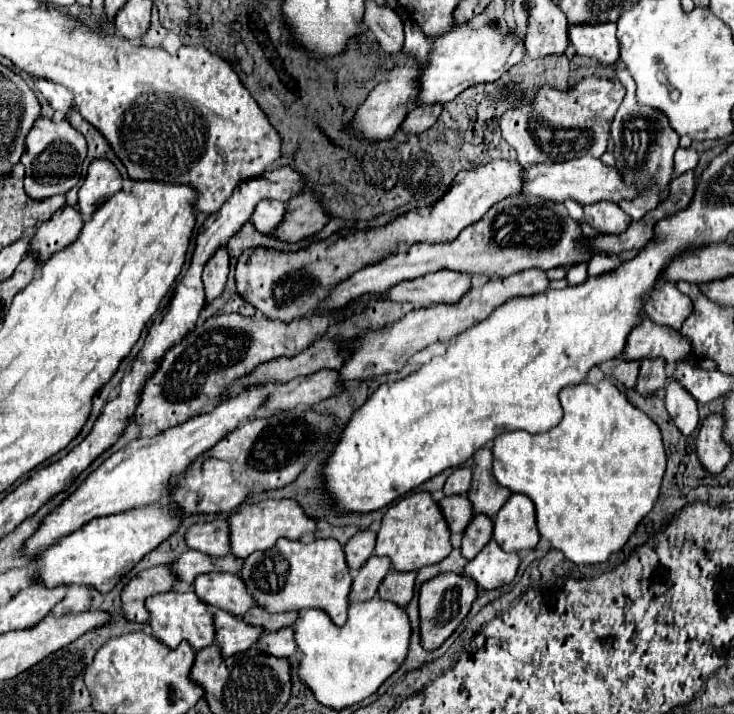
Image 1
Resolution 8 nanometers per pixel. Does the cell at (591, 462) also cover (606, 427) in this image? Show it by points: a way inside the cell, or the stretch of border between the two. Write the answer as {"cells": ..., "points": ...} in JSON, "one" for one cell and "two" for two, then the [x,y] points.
{"cells":"one","points":[[604,454]]}

